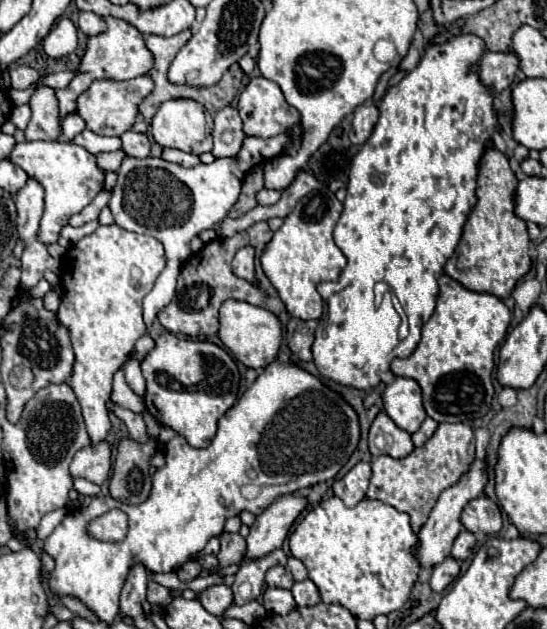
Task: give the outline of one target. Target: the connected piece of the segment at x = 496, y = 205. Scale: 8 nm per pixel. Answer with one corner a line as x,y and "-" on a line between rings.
489,143
479,161
477,173
477,203
473,205
467,223
463,227
463,237
455,253
445,263
445,273
465,285
471,291
491,293
499,299
511,295
517,281
529,271
529,235
527,225
513,213
517,179
509,167
507,155
503,155
493,143

